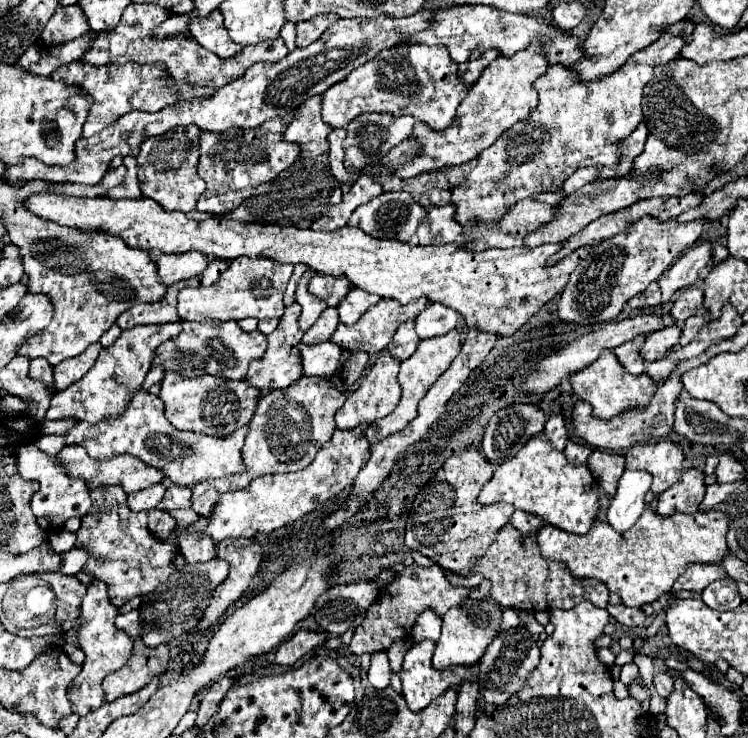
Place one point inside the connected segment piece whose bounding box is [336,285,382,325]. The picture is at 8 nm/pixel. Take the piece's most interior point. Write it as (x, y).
(357, 302)

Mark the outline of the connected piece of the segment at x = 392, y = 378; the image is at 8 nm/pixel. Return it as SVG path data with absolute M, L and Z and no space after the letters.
M382 355L376 359L376 363L370 367L368 375L362 379L356 391L352 391L346 399L346 403L336 411L334 421L338 429L354 429L358 425L370 425L376 419L386 417L388 413L394 411L394 407L400 401L400 385L396 381L400 361L396 361L392 355Z

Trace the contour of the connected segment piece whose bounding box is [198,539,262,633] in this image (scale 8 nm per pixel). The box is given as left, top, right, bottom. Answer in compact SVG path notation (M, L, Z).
M256 539L222 541L220 545L216 545L216 553L220 559L230 563L230 573L216 587L210 605L206 607L206 613L198 625L200 633L212 627L224 615L224 611L242 597L242 593L250 587L252 577L256 575L256 569L262 561L262 547Z

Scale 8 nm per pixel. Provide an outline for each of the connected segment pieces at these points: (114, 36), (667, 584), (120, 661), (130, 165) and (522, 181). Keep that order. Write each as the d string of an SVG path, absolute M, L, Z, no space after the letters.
M130 3L126 7L118 27L112 29L112 31L96 33L96 37L92 37L92 41L90 41L92 43L90 49L82 55L80 61L90 63L90 65L128 63L128 61L164 63L170 79L174 81L174 87L172 87L174 95L180 101L192 101L196 97L212 97L212 93L216 89L220 89L222 85L228 85L228 81L234 81L234 79L242 77L252 63L258 63L258 61L276 63L289 53L282 37L276 37L276 39L260 41L256 45L246 45L238 55L222 59L216 53L210 53L208 49L198 45L198 41L194 37L188 37L188 35L172 35L172 37L158 39L154 35L154 29L160 23L164 23L168 17L170 17L170 13L160 5L154 5L154 3Z
M646 505L640 519L624 533L614 531L608 521L596 519L586 535L570 535L554 525L542 525L536 541L544 559L564 563L578 579L598 579L606 583L608 591L616 593L628 607L642 607L668 593L688 563L720 563L728 553L728 525L730 515L722 511L698 511L694 515L672 513L662 517L652 505Z
M104 581L88 583L86 595L84 595L82 607L80 607L80 627L78 627L78 643L80 643L80 649L86 653L86 661L82 665L80 675L72 681L70 691L68 691L72 709L80 717L96 711L104 703L104 693L102 693L104 677L108 673L120 669L120 665L124 665L124 661L128 661L128 657L130 657L132 639L124 631L114 627L116 615L118 615L118 607L112 605L106 583Z
M124 157L124 167L128 169L124 181L122 181L116 189L110 189L110 191L106 193L106 197L110 197L110 199L122 199L122 197L140 199L140 197L144 197L142 191L140 191L140 183L138 183L138 179L136 179L136 173L138 173L138 169L136 169L136 159L134 159L134 157Z
M662 33L658 41L630 55L620 69L598 81L582 81L572 69L564 65L550 65L548 71L534 81L534 89L540 95L538 107L528 115L528 119L512 125L492 147L476 155L478 165L468 173L466 181L452 187L450 201L456 205L456 221L464 227L470 217L500 219L516 201L526 199L532 193L546 191L550 187L560 187L580 167L616 167L620 163L620 141L626 139L642 121L642 89L654 77L652 69L656 65L676 59L682 47L684 41L680 37Z

